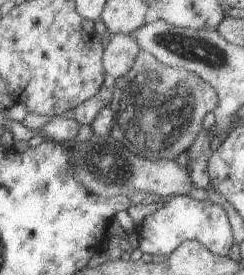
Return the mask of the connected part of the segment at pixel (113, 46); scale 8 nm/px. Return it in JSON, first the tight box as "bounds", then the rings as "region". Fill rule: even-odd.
{"bounds":[103,34,140,78],"region":[[[112,34],[103,51],[103,65],[107,75],[117,78],[128,73],[140,50],[132,34]]]}

